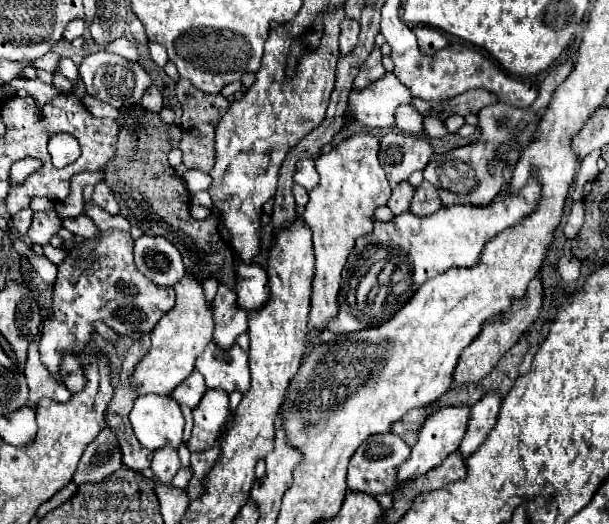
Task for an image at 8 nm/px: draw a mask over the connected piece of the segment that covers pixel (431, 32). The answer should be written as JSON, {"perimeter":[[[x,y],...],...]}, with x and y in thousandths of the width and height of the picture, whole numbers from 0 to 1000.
{"perimeter":[[[686,50],[686,53],[680,53],[680,61],[686,69],[686,88],[690,88],[690,95],[696,103],[713,103],[713,99],[719,99],[719,95],[736,88],[732,69],[722,57],[716,57],[716,53]]]}

